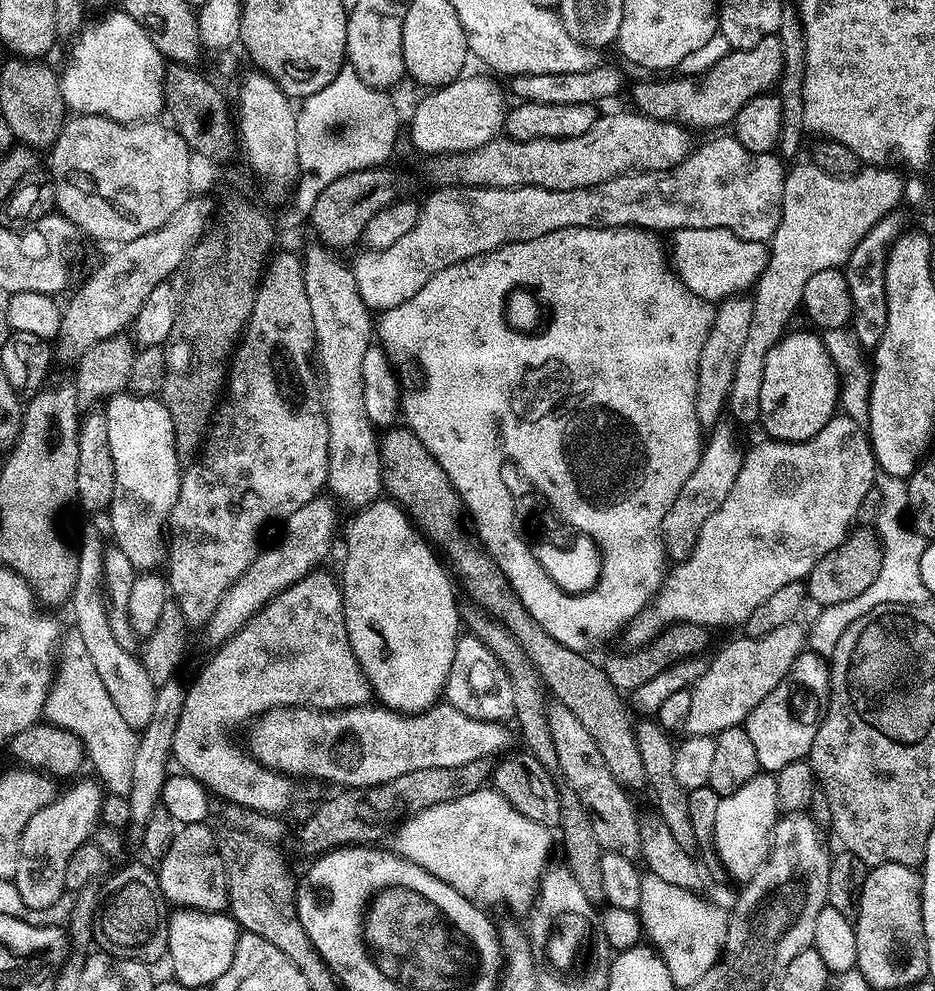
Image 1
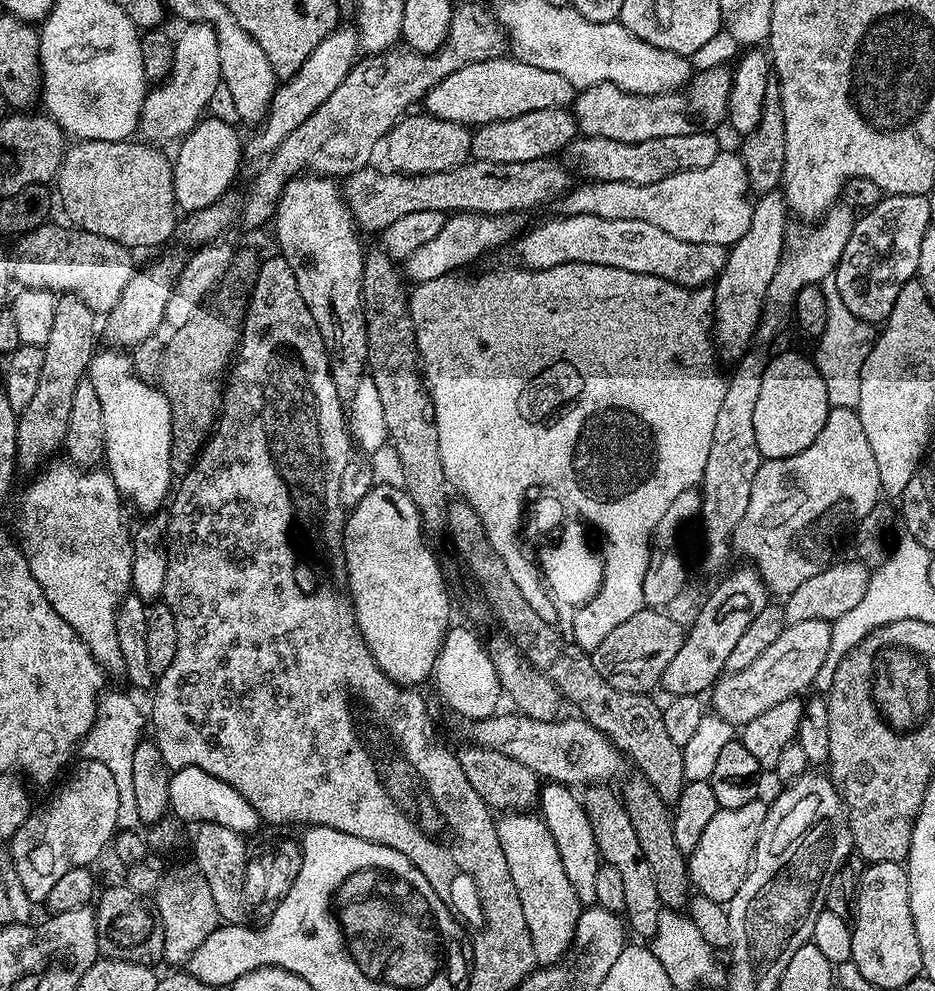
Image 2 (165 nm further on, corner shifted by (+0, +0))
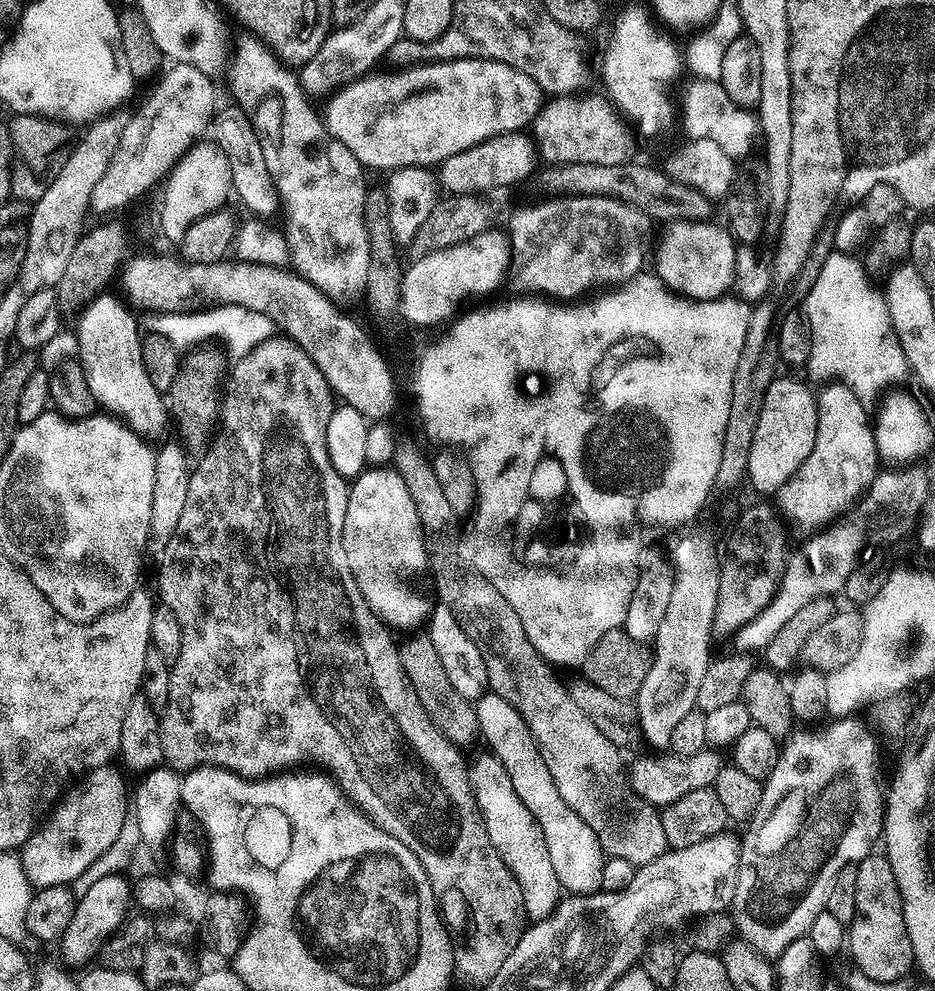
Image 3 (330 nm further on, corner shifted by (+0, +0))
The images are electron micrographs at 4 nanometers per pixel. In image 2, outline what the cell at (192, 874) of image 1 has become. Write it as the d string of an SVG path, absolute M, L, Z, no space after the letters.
M195 863L180 864L164 876L160 884L160 893L154 896L156 911L164 927L164 960L167 963L184 966L188 960L210 938L215 928L221 927L220 911L210 892L208 877Z

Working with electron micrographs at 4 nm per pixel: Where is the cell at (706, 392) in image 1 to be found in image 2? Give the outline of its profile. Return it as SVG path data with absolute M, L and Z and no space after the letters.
M783 191L768 192L759 197L752 205L752 217L750 218L750 230L738 238L736 244L728 248L728 261L720 275L714 281L712 292L712 322L714 325L714 344L720 347L720 356L724 360L739 361L740 357L749 351L748 343L752 336L757 335L764 315L764 306L768 303L768 291L770 282L774 278L774 270L778 270L780 259L786 251L786 240L784 244L784 230L789 218L790 209L784 201Z

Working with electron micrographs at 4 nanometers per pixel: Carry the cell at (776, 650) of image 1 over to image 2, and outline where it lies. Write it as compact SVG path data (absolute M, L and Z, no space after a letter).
M810 619L805 622L787 623L777 640L750 666L746 666L740 671L725 673L716 681L710 690L710 697L712 696L710 706L713 713L740 728L749 724L759 714L770 710L770 707L776 706L778 702L797 697L800 691L806 687L810 688L815 683L818 670L821 669L822 663L829 654L831 637L832 627L829 621Z

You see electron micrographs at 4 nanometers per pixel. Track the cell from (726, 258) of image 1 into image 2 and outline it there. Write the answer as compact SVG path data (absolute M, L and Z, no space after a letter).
M562 214L558 218L558 220L544 220L541 224L534 225L533 228L531 225L515 241L516 256L521 260L519 263L525 269L546 270L563 264L597 264L618 270L630 270L634 274L657 276L674 282L680 288L700 290L715 281L728 261L728 248L725 245L682 242L682 238L674 238L674 234L666 234L666 230L662 230L658 226L650 226L650 222L638 222L634 218L614 218L613 220L594 218L594 214L578 214L577 216Z

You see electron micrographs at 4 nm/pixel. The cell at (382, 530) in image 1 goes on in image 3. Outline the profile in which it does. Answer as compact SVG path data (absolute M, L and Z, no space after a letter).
M368 466L351 481L342 546L362 598L389 629L421 627L427 621L434 607L433 597L412 585L415 576L428 572L424 531L420 529L414 498L410 498L410 490L406 490L406 482L395 467Z

